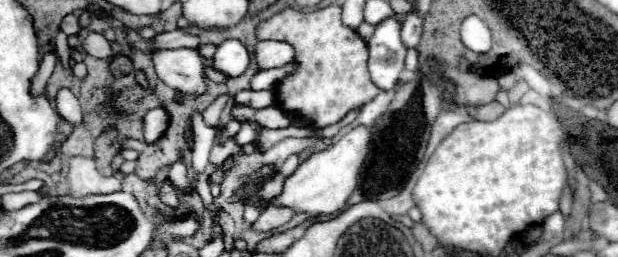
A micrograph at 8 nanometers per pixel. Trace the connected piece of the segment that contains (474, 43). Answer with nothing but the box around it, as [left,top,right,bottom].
[460,16,492,54]

